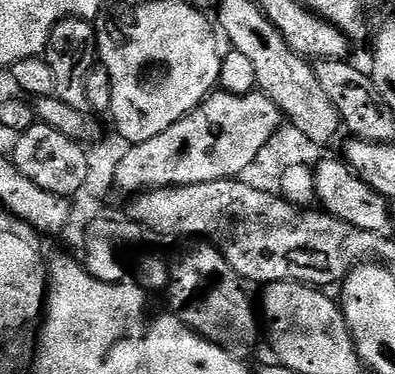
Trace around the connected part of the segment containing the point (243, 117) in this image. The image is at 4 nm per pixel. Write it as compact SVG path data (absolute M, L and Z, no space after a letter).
M221 89L207 95L206 100L194 111L189 111L176 125L168 125L164 133L152 137L152 141L133 144L133 147L120 160L116 168L114 186L118 191L127 191L133 197L140 191L151 191L161 187L179 187L180 185L196 185L204 181L220 181L221 179L237 179L256 155L267 145L272 136L279 134L283 126L282 110L268 96L255 89L247 95L233 95Z

